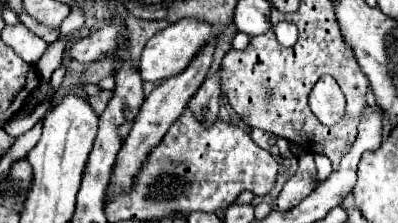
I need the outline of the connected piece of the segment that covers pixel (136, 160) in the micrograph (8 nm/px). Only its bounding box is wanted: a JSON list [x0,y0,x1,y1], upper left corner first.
[110,40,216,190]

